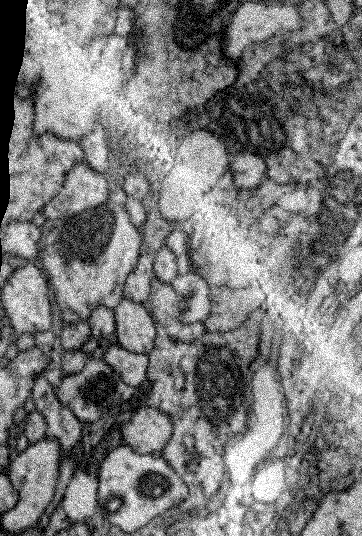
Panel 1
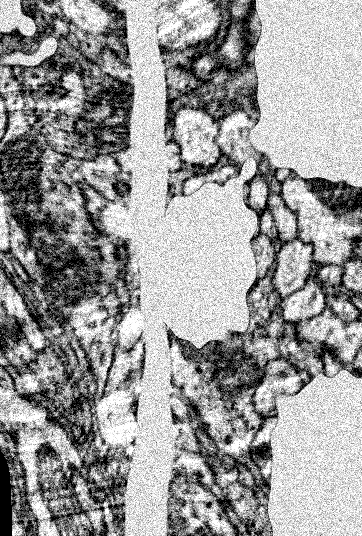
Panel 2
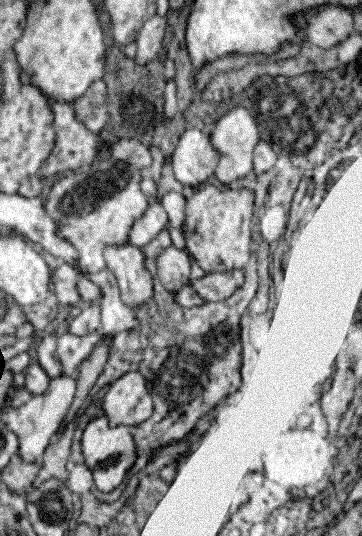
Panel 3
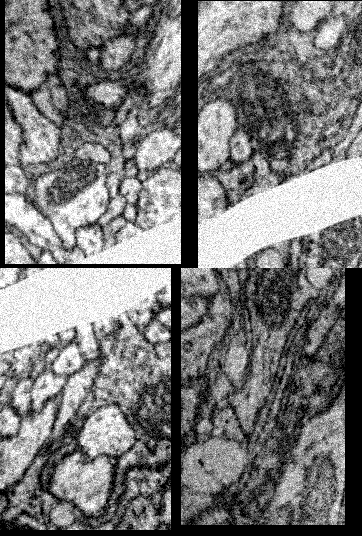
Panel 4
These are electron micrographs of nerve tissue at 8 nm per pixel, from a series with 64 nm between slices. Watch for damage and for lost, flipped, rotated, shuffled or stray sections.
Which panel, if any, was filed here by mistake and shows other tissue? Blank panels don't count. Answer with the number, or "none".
none

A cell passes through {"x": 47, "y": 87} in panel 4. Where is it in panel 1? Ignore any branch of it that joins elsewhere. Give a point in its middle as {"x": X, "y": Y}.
{"x": 95, "y": 149}

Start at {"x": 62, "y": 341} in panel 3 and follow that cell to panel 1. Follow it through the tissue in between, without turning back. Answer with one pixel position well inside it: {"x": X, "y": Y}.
{"x": 92, "y": 395}

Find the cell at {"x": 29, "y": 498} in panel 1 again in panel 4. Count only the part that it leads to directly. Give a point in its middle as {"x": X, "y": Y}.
{"x": 6, "y": 465}

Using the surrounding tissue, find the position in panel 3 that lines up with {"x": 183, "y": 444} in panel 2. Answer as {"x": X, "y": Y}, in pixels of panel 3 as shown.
{"x": 265, "y": 479}

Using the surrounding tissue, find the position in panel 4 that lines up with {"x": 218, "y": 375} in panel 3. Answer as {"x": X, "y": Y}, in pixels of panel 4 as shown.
{"x": 188, "y": 412}

